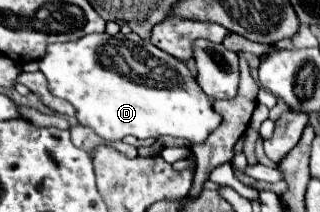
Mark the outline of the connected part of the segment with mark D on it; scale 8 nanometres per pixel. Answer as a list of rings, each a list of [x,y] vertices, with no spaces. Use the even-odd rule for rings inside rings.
[[[93,33],[85,35],[79,41],[53,43],[51,47],[47,47],[47,55],[37,63],[39,71],[47,79],[51,95],[69,101],[77,111],[77,121],[91,127],[105,141],[119,141],[125,135],[133,135],[139,139],[157,139],[159,135],[169,135],[183,137],[191,143],[201,143],[221,123],[219,115],[213,111],[213,101],[201,91],[185,63],[163,53],[151,41],[139,39],[139,35],[135,33],[129,33],[125,37],[123,33],[115,37],[107,33]]]

